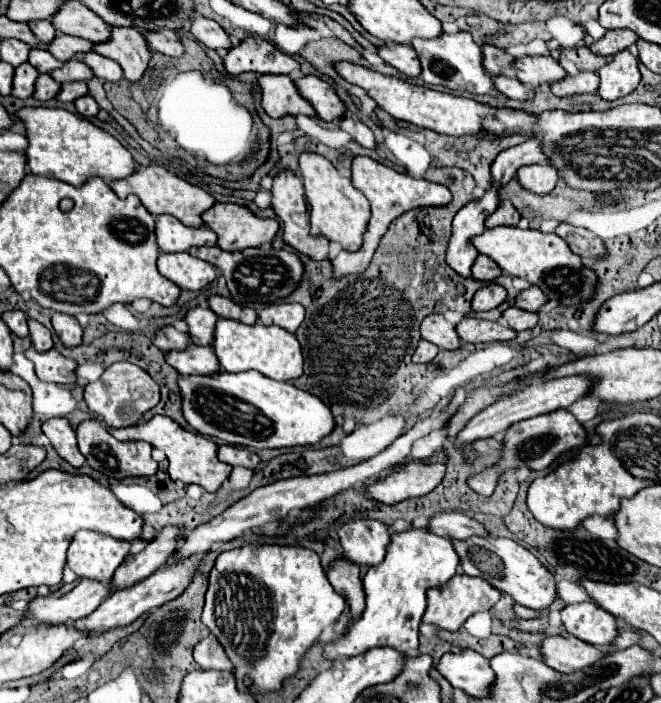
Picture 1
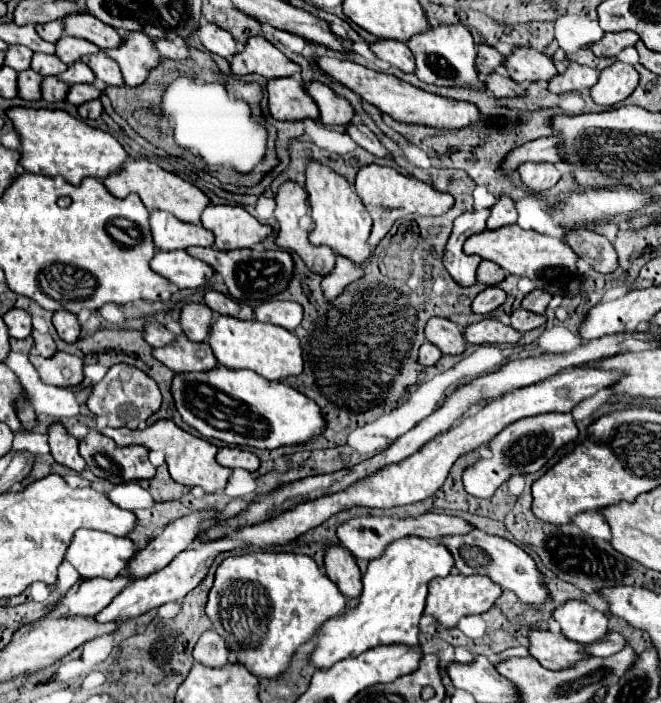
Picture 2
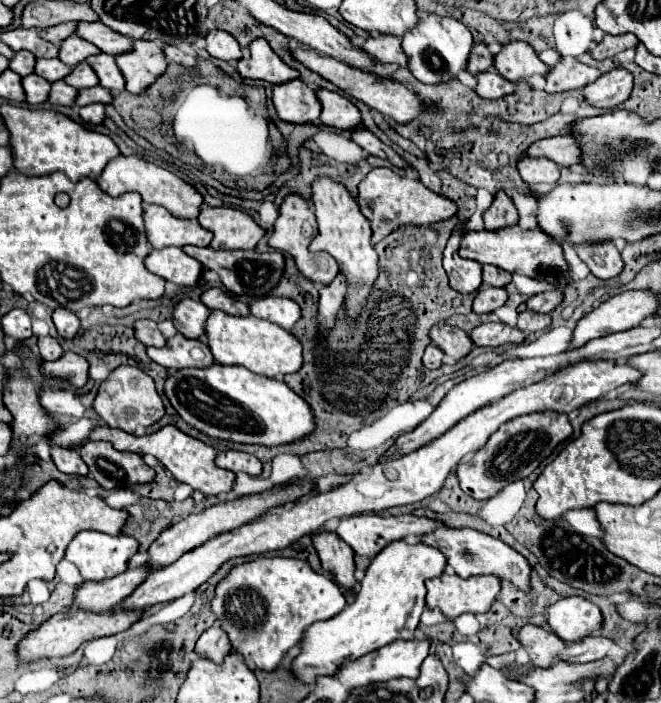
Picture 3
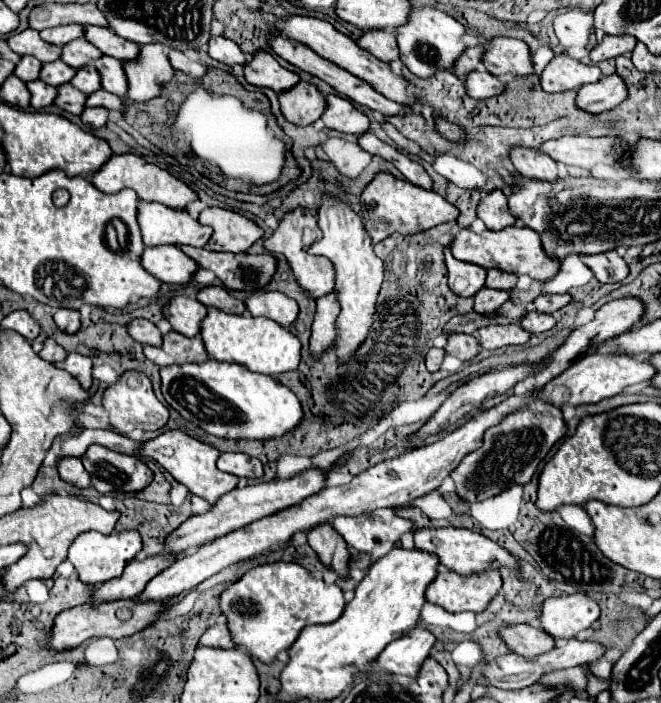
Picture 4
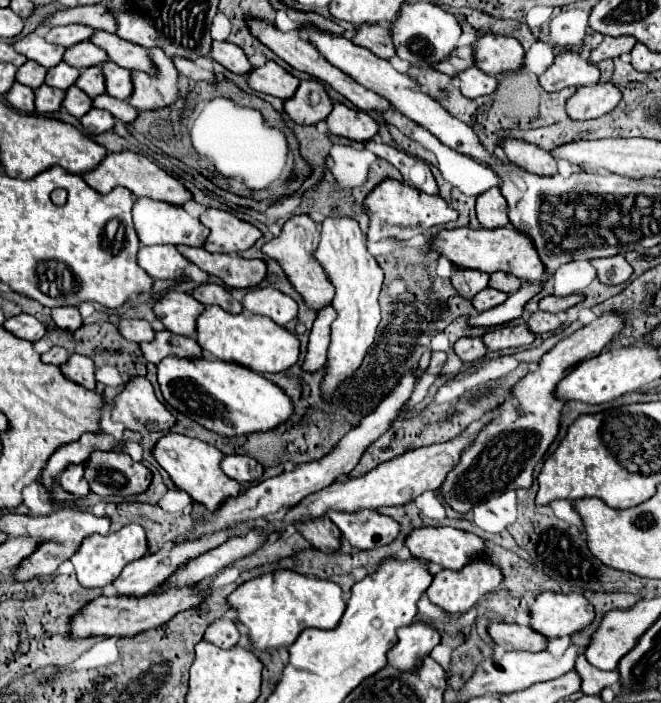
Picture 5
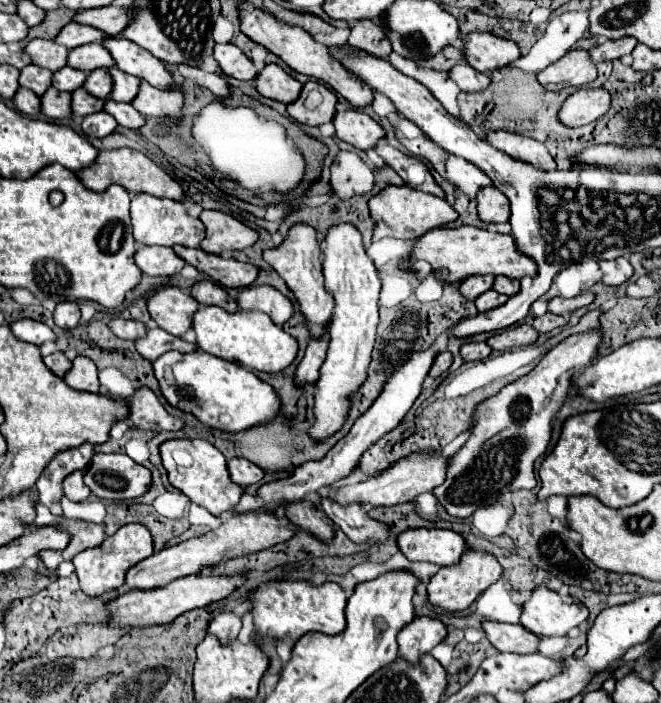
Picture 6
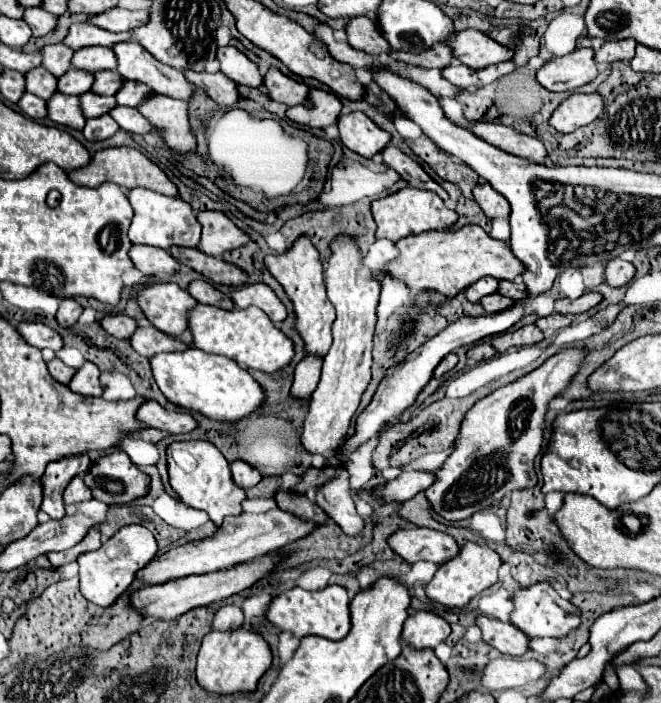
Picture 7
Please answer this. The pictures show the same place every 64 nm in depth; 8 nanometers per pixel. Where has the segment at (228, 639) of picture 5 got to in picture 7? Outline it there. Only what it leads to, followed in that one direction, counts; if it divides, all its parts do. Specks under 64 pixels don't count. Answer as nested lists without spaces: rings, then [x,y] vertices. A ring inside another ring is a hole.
[[[226,604],[222,606],[216,614],[214,614],[214,624],[212,628],[214,630],[234,630],[242,624],[244,616],[242,616],[242,610],[234,604]]]

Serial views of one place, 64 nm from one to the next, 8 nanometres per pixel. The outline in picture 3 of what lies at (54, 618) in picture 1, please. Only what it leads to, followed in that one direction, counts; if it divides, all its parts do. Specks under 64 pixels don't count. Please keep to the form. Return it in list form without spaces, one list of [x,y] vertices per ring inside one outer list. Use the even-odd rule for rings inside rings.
[[[148,564],[128,568],[120,576],[100,580],[100,582],[84,582],[76,592],[74,608],[84,610],[104,610],[120,604],[124,598],[128,598],[152,572]]]

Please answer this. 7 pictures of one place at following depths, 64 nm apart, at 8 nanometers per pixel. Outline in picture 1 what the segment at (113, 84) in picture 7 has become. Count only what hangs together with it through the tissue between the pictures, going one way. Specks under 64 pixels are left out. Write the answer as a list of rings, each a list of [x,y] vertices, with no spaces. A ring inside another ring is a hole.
[[[72,58],[70,62],[66,62],[64,68],[52,72],[50,76],[52,76],[56,82],[60,82],[60,84],[64,84],[64,82],[76,82],[76,80],[84,80],[84,82],[86,82],[86,80],[94,78],[92,70],[90,70],[84,62],[76,60],[76,58]]]

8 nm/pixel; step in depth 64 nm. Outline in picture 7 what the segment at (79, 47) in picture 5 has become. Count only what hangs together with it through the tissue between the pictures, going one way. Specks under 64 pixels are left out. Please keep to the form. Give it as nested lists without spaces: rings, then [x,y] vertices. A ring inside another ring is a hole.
[[[80,48],[74,58],[72,66],[86,70],[86,72],[100,72],[100,70],[116,70],[116,54],[112,48]]]

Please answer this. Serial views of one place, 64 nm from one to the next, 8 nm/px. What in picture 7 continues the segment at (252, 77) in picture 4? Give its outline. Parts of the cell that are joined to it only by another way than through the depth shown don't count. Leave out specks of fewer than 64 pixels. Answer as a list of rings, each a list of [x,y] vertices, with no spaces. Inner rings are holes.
[[[270,68],[270,72],[264,78],[264,88],[270,92],[270,98],[276,102],[282,102],[286,106],[300,106],[308,102],[310,86],[304,82],[298,82],[286,74],[282,74],[278,68]]]

